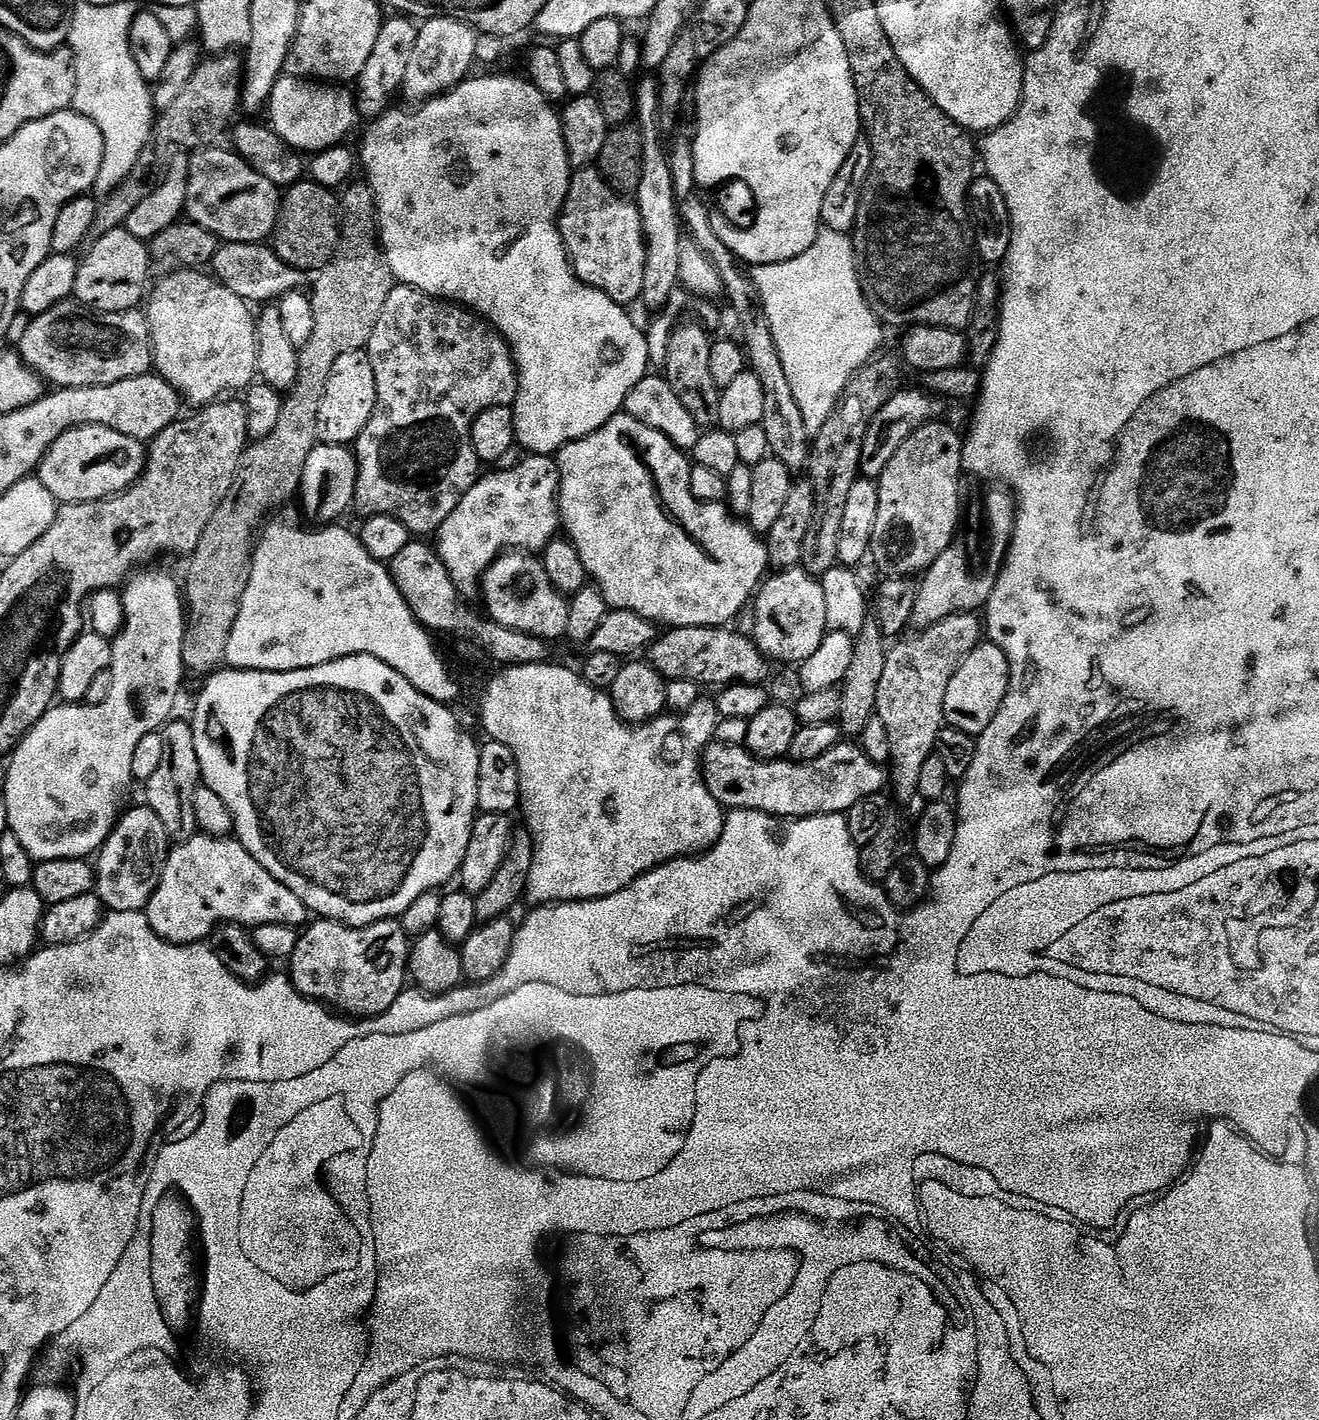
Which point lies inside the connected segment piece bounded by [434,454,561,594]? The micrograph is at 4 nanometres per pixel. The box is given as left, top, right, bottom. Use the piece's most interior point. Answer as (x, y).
(517, 508)

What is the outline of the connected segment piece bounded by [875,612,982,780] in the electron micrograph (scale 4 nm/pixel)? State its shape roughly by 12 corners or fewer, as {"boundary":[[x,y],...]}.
{"boundary":[[955,612],[887,649],[875,715],[920,780],[946,686],[982,640]]}

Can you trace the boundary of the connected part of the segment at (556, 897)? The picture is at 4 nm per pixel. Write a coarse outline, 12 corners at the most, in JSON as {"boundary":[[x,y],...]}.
{"boundary":[[553,662],[479,697],[529,905],[708,851],[715,707],[629,726]]}

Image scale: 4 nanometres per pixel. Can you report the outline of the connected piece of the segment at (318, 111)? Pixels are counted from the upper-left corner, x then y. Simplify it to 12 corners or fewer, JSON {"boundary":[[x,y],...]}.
{"boundary":[[282,74],[267,123],[297,153],[335,148],[358,121],[343,87]]}

